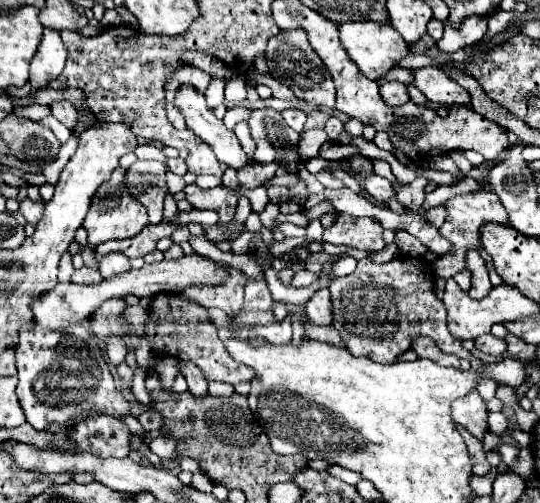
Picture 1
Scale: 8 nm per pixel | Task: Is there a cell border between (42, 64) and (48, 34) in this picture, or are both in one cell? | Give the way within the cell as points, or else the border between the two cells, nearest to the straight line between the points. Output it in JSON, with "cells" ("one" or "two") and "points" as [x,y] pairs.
{"cells":"one","points":[[49,50]]}

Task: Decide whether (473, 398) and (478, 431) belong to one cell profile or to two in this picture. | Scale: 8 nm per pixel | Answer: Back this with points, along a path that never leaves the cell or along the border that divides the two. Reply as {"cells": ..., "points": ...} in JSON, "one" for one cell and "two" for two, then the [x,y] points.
{"cells":"one","points":[[473,415]]}

